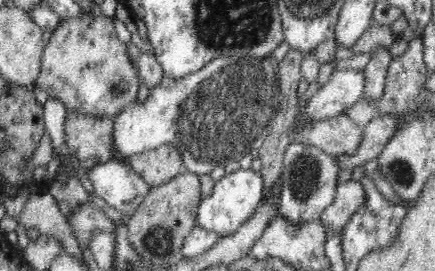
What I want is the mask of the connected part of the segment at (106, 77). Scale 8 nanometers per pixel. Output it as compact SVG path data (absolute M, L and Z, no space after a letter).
M72 17L67 22L60 21L52 32L48 44L43 48L41 72L35 83L47 93L48 98L61 101L69 111L77 111L85 116L93 116L93 118L115 120L127 106L138 98L140 79L131 61L133 60L127 52L127 46L117 37L111 17Z

